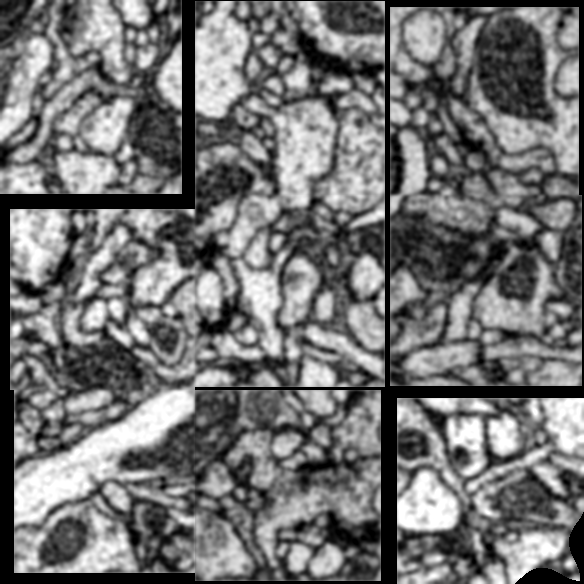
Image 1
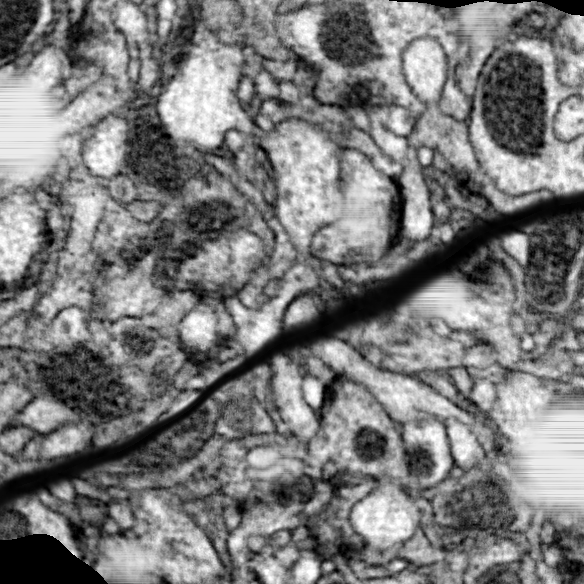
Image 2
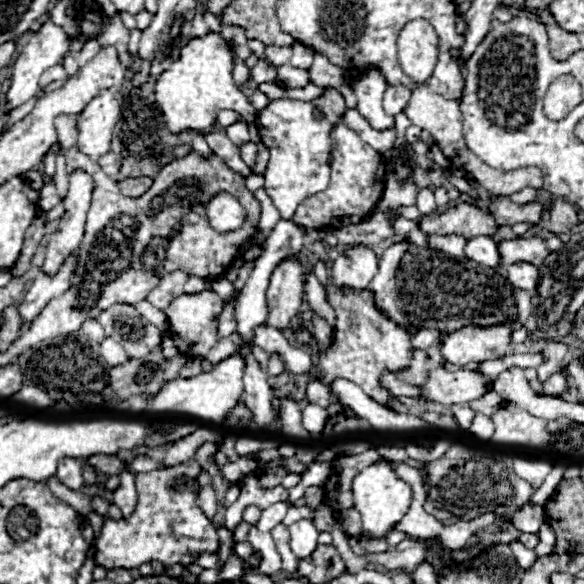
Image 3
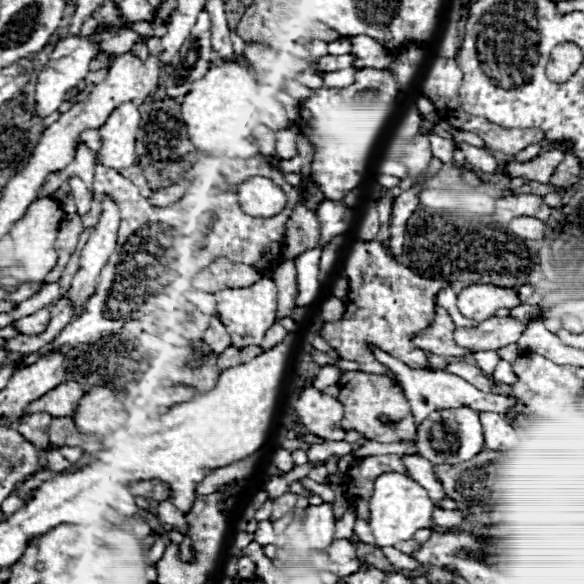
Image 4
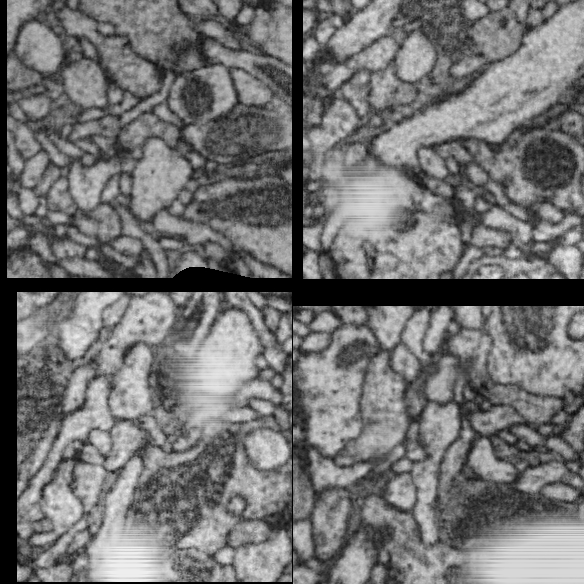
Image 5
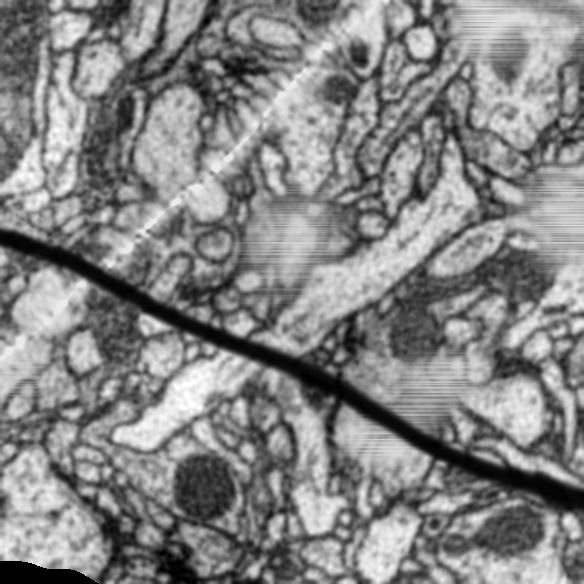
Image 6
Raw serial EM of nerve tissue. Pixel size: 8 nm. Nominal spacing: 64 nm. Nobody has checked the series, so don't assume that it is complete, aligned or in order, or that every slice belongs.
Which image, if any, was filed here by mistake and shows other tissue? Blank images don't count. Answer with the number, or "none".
none

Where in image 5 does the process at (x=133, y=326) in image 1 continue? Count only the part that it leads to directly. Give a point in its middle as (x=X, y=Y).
(x=473, y=10)

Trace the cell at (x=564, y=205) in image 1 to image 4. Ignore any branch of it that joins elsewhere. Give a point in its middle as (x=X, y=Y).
(x=517, y=205)

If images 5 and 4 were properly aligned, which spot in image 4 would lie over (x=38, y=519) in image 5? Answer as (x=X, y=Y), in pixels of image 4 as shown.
(x=11, y=266)

